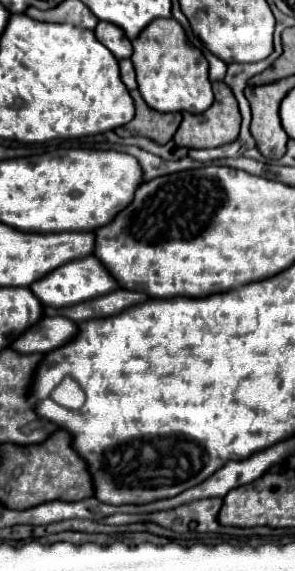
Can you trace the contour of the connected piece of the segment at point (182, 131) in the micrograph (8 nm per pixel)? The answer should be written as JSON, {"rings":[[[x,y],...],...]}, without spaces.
{"rings":[[[215,81],[213,83],[213,93],[215,93],[215,101],[211,105],[211,109],[207,109],[205,113],[199,115],[191,115],[191,113],[183,113],[183,121],[173,137],[173,141],[179,147],[187,147],[187,149],[203,149],[203,147],[221,147],[225,143],[235,141],[235,137],[239,135],[239,125],[241,125],[241,113],[235,101],[235,95],[231,93],[231,89],[221,83]]]}

